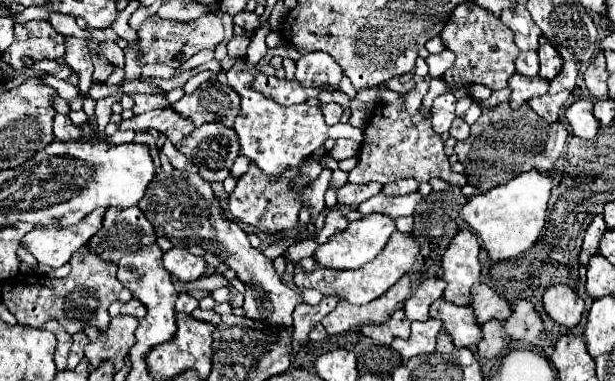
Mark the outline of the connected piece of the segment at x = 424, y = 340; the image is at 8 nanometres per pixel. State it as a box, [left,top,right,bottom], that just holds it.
[391,320,441,360]

